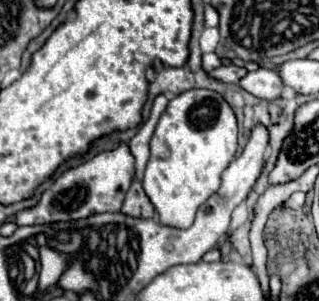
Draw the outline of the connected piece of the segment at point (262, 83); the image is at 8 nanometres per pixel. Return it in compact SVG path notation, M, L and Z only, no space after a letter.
M271 69L251 71L239 81L239 85L245 91L249 91L251 95L255 95L259 99L267 99L267 101L279 99L281 91L283 91L283 81L281 81L279 73L271 71Z

